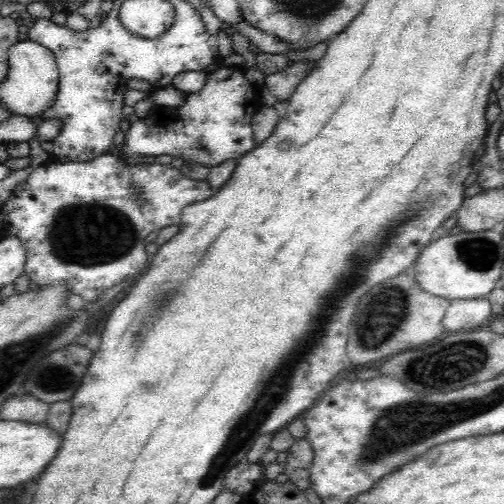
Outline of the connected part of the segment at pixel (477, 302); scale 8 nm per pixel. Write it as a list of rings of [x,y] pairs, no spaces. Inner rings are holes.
[[[487,298],[450,299],[450,306],[442,318],[444,333],[479,328],[488,322],[491,313],[492,307]]]

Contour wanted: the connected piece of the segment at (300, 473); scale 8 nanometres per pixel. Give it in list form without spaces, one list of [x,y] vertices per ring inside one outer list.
[[[296,439],[287,450],[288,457],[283,470],[292,483],[304,492],[310,487],[310,465],[312,464],[313,448],[308,439]]]

